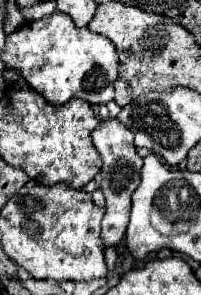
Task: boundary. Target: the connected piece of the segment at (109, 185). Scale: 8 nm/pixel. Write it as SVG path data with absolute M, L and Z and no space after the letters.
M116 118L100 120L96 130L92 132L92 140L102 156L102 172L100 172L100 188L106 196L106 214L102 220L102 248L106 250L108 246L118 246L120 240L124 238L124 232L128 228L128 216L130 216L130 196L134 188L138 186L138 176L142 168L142 158L136 154L134 146L134 134Z

